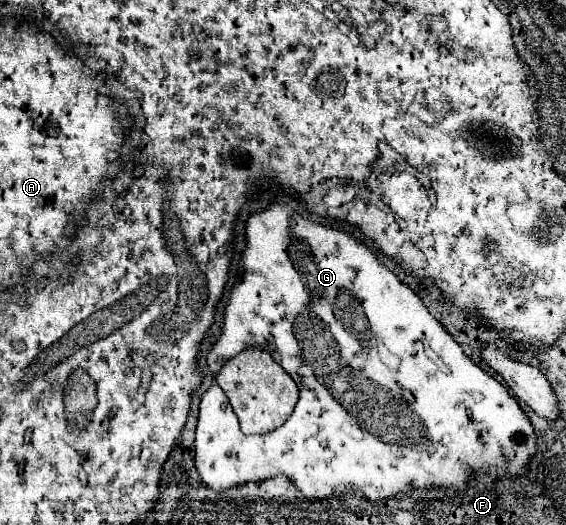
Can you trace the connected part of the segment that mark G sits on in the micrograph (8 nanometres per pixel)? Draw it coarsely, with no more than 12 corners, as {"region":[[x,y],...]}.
{"region":[[247,221],[211,371],[301,397],[243,435],[203,395],[213,491],[307,501],[525,475],[537,435],[345,231]]}

